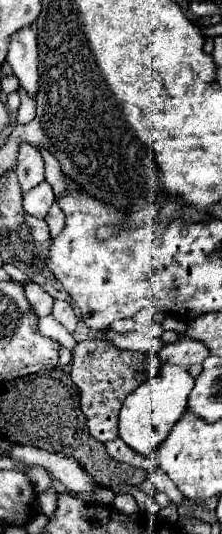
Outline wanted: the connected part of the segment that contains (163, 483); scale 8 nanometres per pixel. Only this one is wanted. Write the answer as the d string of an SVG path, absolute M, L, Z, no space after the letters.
M154 471L152 475L150 475L150 479L154 481L154 487L156 487L156 491L160 491L160 493L166 493L170 499L172 499L172 503L182 503L182 493L174 487L174 483L170 481L170 477L164 473L164 471Z

